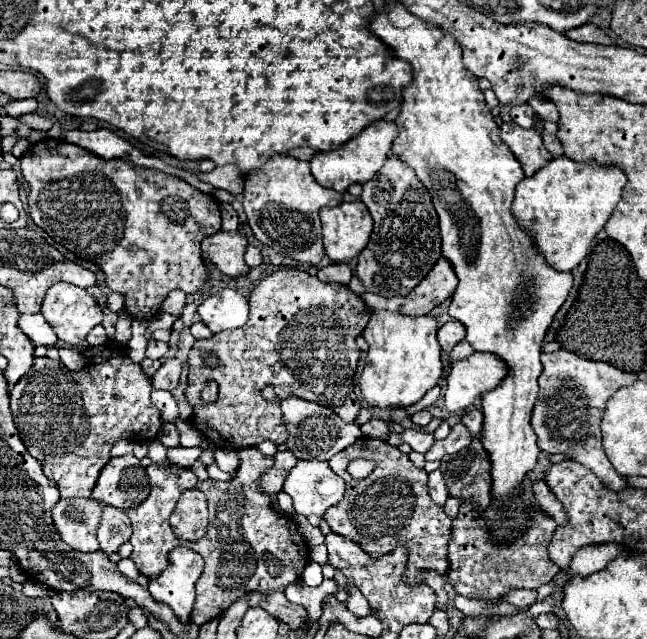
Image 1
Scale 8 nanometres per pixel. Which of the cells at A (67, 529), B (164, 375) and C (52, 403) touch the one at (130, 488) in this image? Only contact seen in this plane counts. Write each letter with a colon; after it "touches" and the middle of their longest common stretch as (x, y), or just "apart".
A: touches (96, 501)
B: apart
C: touches (98, 475)

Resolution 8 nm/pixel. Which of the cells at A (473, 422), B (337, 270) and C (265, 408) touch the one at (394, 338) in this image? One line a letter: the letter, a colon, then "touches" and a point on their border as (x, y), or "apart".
A: apart
B: apart
C: touches (367, 322)

